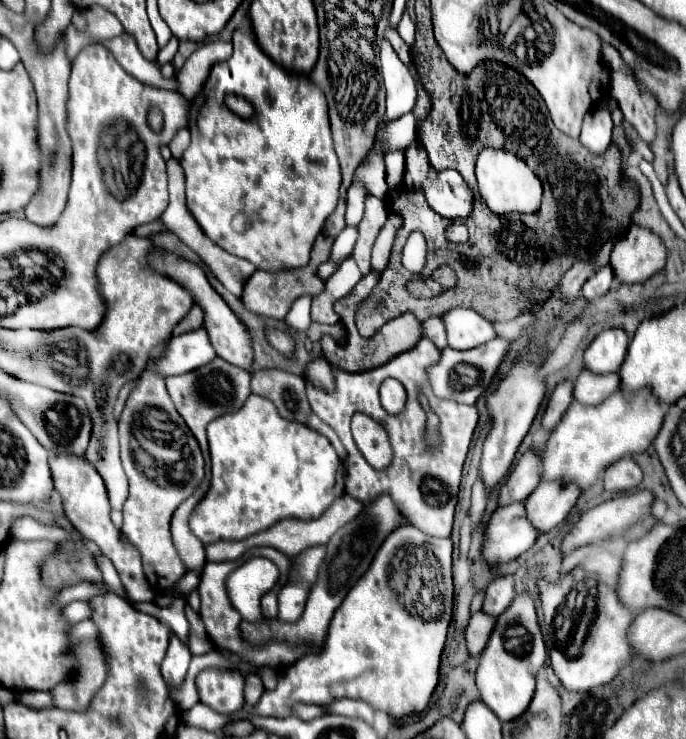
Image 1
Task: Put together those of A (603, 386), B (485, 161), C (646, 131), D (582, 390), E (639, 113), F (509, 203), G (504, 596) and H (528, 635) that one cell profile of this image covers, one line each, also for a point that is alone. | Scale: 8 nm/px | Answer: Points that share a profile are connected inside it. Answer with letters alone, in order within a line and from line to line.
A D
B F
C E
G
H

